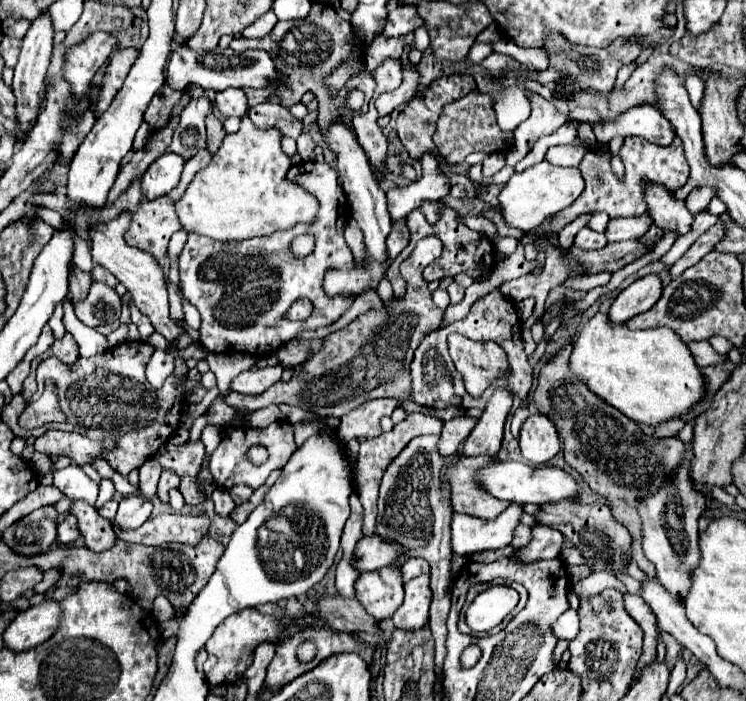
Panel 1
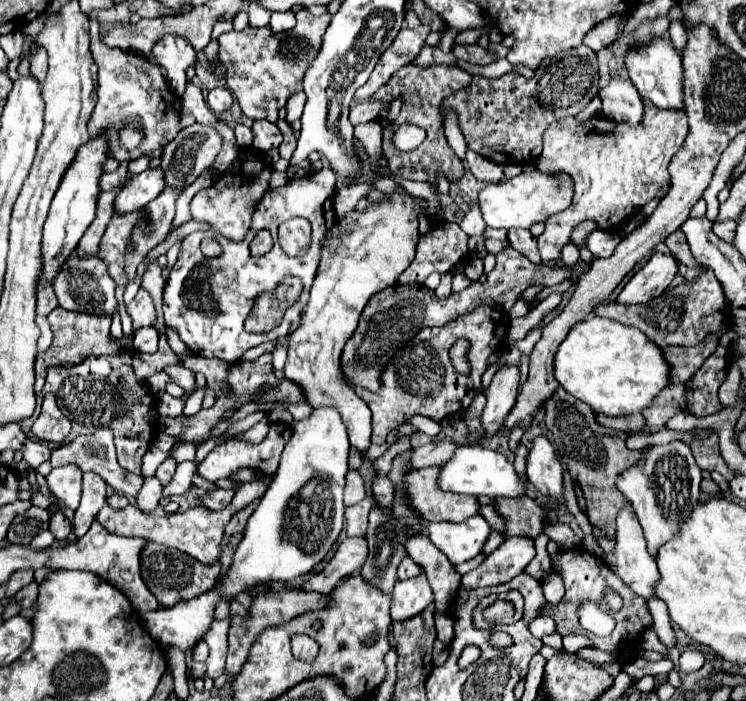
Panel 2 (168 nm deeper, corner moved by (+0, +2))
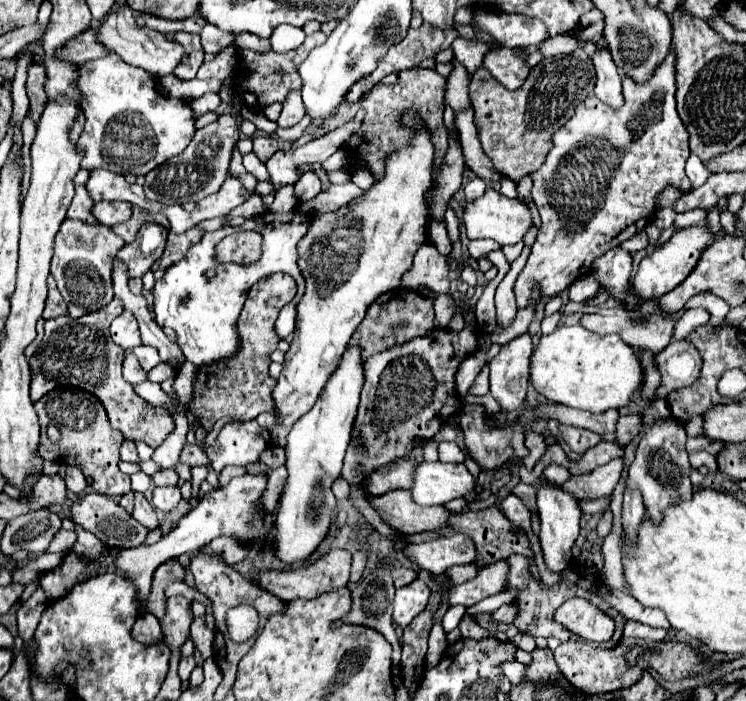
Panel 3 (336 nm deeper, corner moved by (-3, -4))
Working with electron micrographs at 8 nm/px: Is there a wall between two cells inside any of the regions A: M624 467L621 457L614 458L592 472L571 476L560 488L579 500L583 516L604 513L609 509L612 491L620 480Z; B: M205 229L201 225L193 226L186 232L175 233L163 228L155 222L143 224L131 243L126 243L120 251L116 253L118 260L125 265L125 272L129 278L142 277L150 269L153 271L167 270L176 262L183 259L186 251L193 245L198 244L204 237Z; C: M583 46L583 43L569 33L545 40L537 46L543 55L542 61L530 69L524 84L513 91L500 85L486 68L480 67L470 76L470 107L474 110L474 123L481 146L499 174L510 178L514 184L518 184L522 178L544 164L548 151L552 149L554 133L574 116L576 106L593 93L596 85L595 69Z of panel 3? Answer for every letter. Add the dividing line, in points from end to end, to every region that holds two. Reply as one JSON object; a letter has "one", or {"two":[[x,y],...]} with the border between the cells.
{"A":{"two":[[610,496],[606,495],[596,499],[584,498],[579,501]]},"B":{"two":[[168,230],[163,251],[151,265],[151,268]]},"C":{"two":[[582,49],[577,48],[570,52],[543,58]]}}

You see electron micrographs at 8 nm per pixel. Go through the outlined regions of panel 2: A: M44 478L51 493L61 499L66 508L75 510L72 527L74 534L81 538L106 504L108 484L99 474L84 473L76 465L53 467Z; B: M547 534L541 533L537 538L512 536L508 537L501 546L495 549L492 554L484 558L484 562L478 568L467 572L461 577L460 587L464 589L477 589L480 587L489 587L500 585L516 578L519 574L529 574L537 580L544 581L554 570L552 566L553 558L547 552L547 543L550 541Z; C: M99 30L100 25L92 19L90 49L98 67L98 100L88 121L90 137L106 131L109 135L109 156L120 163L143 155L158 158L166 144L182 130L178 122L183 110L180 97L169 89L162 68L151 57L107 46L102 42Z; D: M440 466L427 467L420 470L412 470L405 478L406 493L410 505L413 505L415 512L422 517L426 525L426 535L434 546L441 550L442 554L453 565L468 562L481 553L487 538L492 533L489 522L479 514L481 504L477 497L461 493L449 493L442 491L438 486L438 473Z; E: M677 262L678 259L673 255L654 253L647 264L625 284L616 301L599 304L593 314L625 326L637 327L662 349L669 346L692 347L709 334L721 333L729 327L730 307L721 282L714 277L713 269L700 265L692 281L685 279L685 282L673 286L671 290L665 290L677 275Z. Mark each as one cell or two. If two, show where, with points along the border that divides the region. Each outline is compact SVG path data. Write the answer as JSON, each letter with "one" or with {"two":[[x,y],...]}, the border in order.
{"A":{"two":[[83,472],[81,476],[80,500],[75,510]]},"B":{"two":[[535,539],[534,556],[522,570],[523,572]]},"C":"one","D":{"two":[[478,513],[463,521],[439,520],[431,521],[426,525]]},"E":{"two":[[665,290],[644,303],[625,305],[616,302]]}}

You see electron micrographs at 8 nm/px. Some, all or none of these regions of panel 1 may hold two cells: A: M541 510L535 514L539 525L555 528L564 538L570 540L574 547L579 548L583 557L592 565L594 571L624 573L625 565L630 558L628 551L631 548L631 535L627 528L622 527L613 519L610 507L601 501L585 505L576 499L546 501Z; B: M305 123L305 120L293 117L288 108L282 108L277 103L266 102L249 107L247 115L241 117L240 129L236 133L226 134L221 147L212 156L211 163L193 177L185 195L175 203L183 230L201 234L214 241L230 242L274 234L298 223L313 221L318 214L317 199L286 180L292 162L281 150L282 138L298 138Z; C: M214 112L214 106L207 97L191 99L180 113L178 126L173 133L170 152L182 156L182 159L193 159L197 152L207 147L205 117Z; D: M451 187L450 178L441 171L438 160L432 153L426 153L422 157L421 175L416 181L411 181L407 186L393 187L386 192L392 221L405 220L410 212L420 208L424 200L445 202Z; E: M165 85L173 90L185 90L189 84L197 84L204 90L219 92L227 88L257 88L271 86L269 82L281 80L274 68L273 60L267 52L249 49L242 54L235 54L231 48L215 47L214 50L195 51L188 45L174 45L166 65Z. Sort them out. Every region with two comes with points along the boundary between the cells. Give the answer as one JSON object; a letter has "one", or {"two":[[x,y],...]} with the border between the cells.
{"A":"one","B":{"two":[[247,115],[255,126],[263,129],[274,128],[282,137]]},"C":"one","D":"one","E":"one"}

